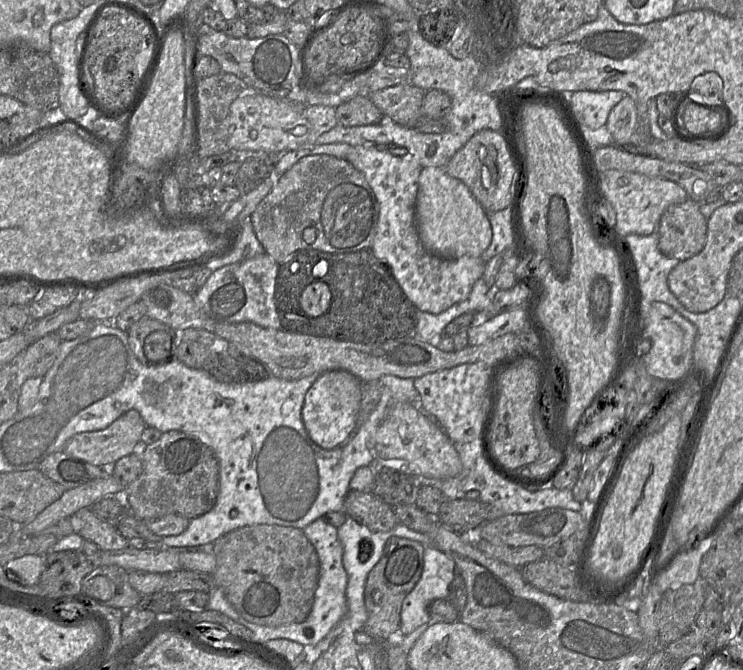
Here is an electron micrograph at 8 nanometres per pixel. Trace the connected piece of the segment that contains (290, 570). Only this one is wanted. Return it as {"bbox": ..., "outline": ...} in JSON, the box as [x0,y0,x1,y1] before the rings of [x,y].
{"bbox":[212,525,319,627],"outline":[[[254,525],[229,532],[213,543],[216,569],[212,576],[232,607],[247,621],[270,627],[304,622],[319,582],[317,552],[302,529]]]}

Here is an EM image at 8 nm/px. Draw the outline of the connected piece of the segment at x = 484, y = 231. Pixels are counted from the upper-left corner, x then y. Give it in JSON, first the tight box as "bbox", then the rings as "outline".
{"bbox":[415,166,492,259],"outline":[[[429,166],[421,170],[415,208],[415,224],[425,249],[444,259],[481,256],[492,239],[487,213],[469,188],[450,176],[444,167]]]}

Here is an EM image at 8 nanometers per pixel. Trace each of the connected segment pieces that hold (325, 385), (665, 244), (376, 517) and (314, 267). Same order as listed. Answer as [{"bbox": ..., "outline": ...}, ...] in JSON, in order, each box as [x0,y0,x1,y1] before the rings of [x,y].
[{"bbox":[301,370,361,449],"outline":[[[332,370],[320,373],[315,382],[305,394],[301,416],[306,432],[311,440],[323,449],[333,449],[339,446],[350,435],[355,434],[355,427],[361,403],[361,381],[343,370]]]},{"bbox":[658,199,707,261],"outline":[[[692,199],[673,204],[661,217],[658,228],[660,251],[680,261],[700,253],[707,240],[707,219]]]},{"bbox":[344,490,399,532],"outline":[[[349,490],[344,501],[344,512],[375,532],[389,531],[399,523],[393,507],[370,491]]]},{"bbox":[275,249,417,344],"outline":[[[304,249],[293,253],[286,262],[279,264],[275,305],[284,331],[360,344],[415,336],[417,325],[417,308],[406,296],[388,263],[377,258],[371,249],[351,253]]]}]

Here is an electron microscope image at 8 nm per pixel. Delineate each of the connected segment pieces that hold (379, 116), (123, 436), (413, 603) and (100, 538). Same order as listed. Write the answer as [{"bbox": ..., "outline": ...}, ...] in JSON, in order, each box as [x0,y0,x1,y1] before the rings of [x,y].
[{"bbox":[335,95,385,127],"outline":[[[357,95],[335,109],[337,123],[346,127],[378,124],[385,117],[369,95]]]},{"bbox":[63,409,147,468],"outline":[[[132,409],[124,413],[103,430],[76,434],[66,443],[63,452],[91,465],[101,468],[110,468],[122,457],[139,450],[141,446],[141,435],[146,427],[147,425],[140,413]]]},{"bbox":[398,546,454,636],"outline":[[[425,546],[420,579],[402,603],[398,636],[408,635],[431,623],[429,606],[434,600],[447,599],[454,577],[453,559],[434,546]]]},{"bbox":[70,508,129,551],"outline":[[[91,508],[78,510],[70,521],[74,533],[96,543],[100,550],[114,551],[129,547],[129,540],[117,531],[116,525],[98,518]]]}]

